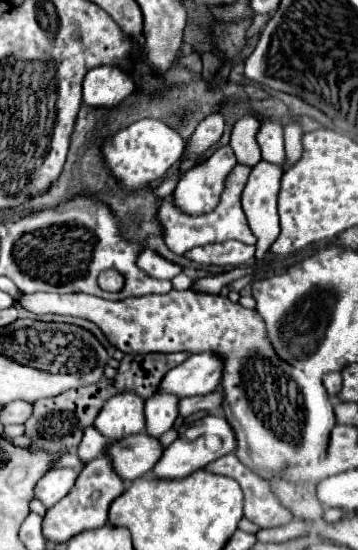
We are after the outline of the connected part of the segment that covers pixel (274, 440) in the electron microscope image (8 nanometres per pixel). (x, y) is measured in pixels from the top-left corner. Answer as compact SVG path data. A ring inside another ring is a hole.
M193 289L187 291L169 291L165 295L143 295L143 297L131 297L123 301L103 301L99 297L91 297L85 293L39 293L39 295L21 295L19 305L35 315L71 315L81 317L91 323L95 323L109 343L117 347L123 353L173 353L173 351L187 351L187 353L199 353L199 351L215 351L225 361L223 371L223 411L227 421L231 423L235 437L237 437L237 459L247 465L255 475L261 479L267 479L271 485L271 491L281 501L283 507L287 507L293 517L305 519L305 521L317 521L323 517L323 505L315 495L317 483L293 483L283 479L283 471L291 465L303 465L309 461L317 461L325 455L331 429L335 427L335 415L333 405L329 401L329 395L319 379L307 377L303 371L297 371L289 363L281 363L281 359L271 351L271 345L267 343L265 333L265 321L255 309L245 309L239 303L231 303L223 295L211 295L211 293L199 293Z

